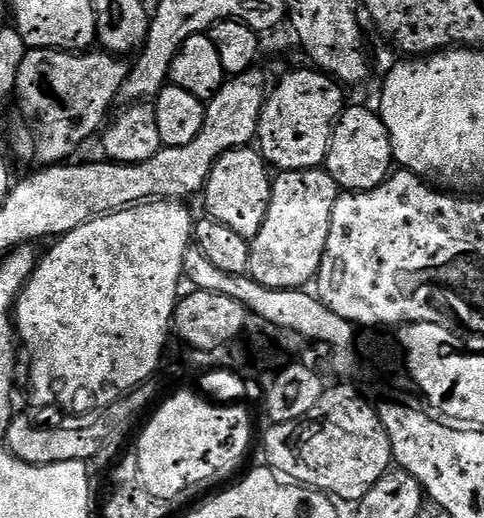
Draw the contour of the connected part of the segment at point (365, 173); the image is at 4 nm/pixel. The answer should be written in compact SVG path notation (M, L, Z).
M362 105L343 108L330 139L324 168L342 191L365 191L381 185L392 172L394 152L381 116Z

